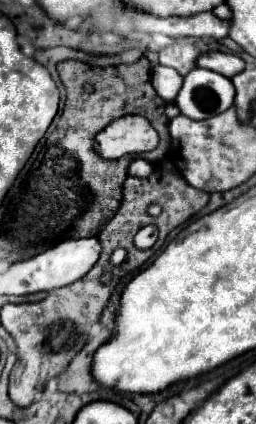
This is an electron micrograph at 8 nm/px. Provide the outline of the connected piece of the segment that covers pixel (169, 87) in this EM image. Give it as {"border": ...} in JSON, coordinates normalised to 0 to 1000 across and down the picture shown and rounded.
{"border":[[[609,156],[594,165],[594,203],[609,212],[609,222],[648,241],[672,245],[688,236],[688,222],[703,217],[711,203],[711,179],[672,165],[672,160],[641,160],[641,156]]]}

